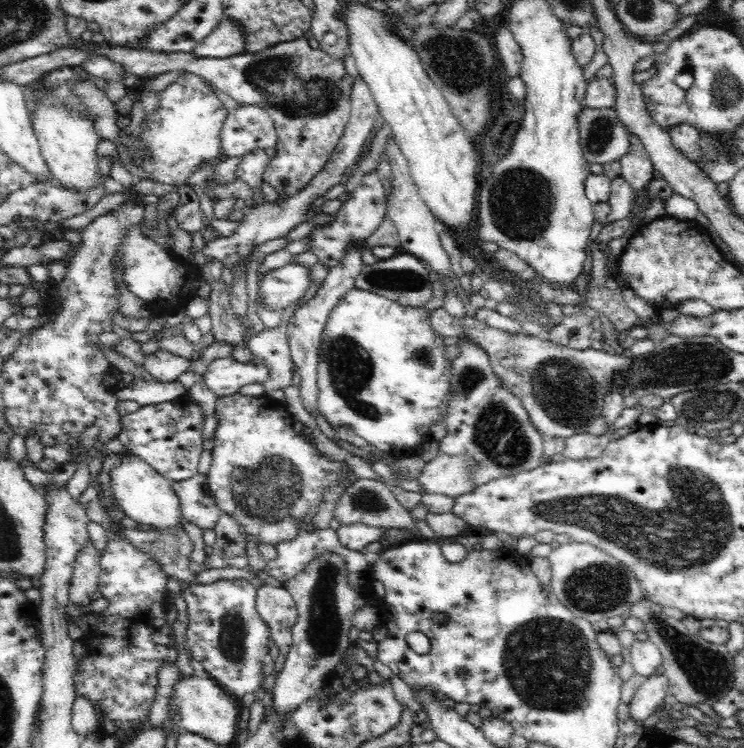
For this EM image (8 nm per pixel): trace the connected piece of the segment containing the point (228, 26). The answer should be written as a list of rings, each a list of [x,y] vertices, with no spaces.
[[[226,16],[212,29],[190,54],[198,58],[219,59],[234,54],[242,54],[246,47],[246,38],[242,25]]]

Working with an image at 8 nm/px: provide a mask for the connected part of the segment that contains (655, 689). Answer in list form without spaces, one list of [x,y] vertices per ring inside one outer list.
[[[664,673],[650,675],[645,677],[636,690],[634,696],[628,703],[630,719],[641,724],[648,719],[660,706],[663,706],[663,700],[668,690],[668,677]]]

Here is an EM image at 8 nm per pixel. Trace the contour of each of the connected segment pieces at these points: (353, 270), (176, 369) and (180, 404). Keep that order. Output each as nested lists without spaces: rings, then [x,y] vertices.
[[[352,244],[348,252],[344,254],[342,262],[328,271],[327,277],[321,286],[314,292],[308,302],[300,307],[288,322],[288,346],[292,360],[297,371],[300,373],[300,399],[304,408],[310,416],[318,416],[318,394],[317,370],[320,342],[324,333],[326,322],[328,321],[332,308],[344,297],[352,288],[355,288],[355,279],[360,275],[365,264],[362,261],[362,251],[366,248],[365,244]]]
[[[158,349],[151,355],[145,355],[143,367],[154,377],[153,381],[168,383],[177,381],[178,377],[187,371],[190,363],[188,358]]]
[[[187,398],[174,399],[160,404],[150,404],[141,406],[136,412],[121,416],[122,430],[119,432],[119,439],[128,448],[128,453],[132,451],[144,462],[150,464],[158,474],[171,481],[180,482],[188,480],[198,473],[198,461],[204,449],[202,440],[203,414],[200,406]]]

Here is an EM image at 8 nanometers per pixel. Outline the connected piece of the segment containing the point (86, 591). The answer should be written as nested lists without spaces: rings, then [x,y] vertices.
[[[88,538],[75,560],[68,590],[70,602],[86,606],[93,601],[92,595],[97,591],[101,573],[100,558],[101,552],[92,545],[92,541]]]

